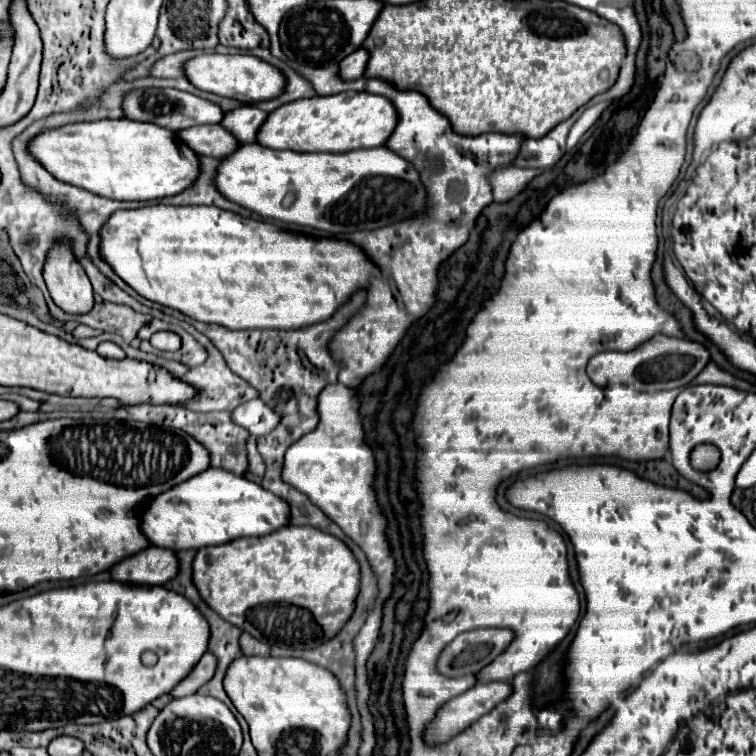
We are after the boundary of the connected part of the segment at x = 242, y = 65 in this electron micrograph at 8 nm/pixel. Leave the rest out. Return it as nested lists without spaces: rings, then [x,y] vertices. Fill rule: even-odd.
[[[201,54],[185,64],[185,74],[199,90],[235,98],[241,104],[259,104],[265,100],[273,100],[281,96],[287,88],[287,78],[279,68],[249,54]]]

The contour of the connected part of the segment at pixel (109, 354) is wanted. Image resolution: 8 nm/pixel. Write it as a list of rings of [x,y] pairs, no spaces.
[[[101,342],[101,344],[97,346],[97,352],[99,352],[101,356],[105,356],[105,358],[115,358],[115,360],[125,358],[125,352],[123,352],[115,342]]]

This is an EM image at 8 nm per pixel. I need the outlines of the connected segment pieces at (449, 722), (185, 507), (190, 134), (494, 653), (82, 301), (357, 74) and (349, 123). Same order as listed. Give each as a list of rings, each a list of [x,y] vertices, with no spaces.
[[[487,682],[477,684],[475,688],[463,692],[455,700],[449,700],[443,708],[439,708],[437,718],[429,724],[425,738],[427,742],[445,742],[459,734],[459,730],[467,728],[479,716],[487,714],[499,702],[507,700],[511,694],[509,682]]]
[[[209,468],[153,498],[141,520],[143,532],[153,546],[181,552],[227,544],[235,538],[271,534],[287,526],[287,504],[245,476],[223,468]]]
[[[219,124],[181,130],[179,140],[183,140],[197,154],[213,156],[213,158],[231,156],[231,152],[235,152],[241,146],[241,142],[231,132],[225,132],[225,128]]]
[[[483,628],[459,634],[439,656],[437,668],[445,676],[481,672],[491,660],[507,650],[515,632],[509,628]]]
[[[59,238],[55,240],[55,248],[51,248],[51,256],[47,256],[47,264],[43,266],[43,278],[47,282],[49,294],[55,300],[55,304],[69,312],[69,314],[85,314],[93,308],[93,288],[91,282],[87,278],[87,274],[83,272],[83,266],[79,264],[79,260],[73,254],[73,246],[69,244],[67,238]]]
[[[359,48],[355,50],[353,54],[349,54],[341,64],[339,64],[339,70],[341,70],[341,76],[345,80],[355,80],[355,78],[361,78],[365,74],[365,68],[367,68],[367,60],[369,60],[369,52],[365,48]]]
[[[343,92],[333,96],[313,96],[283,104],[269,114],[257,134],[257,142],[273,150],[295,152],[351,152],[359,148],[377,148],[387,142],[399,116],[385,96],[371,92]]]

